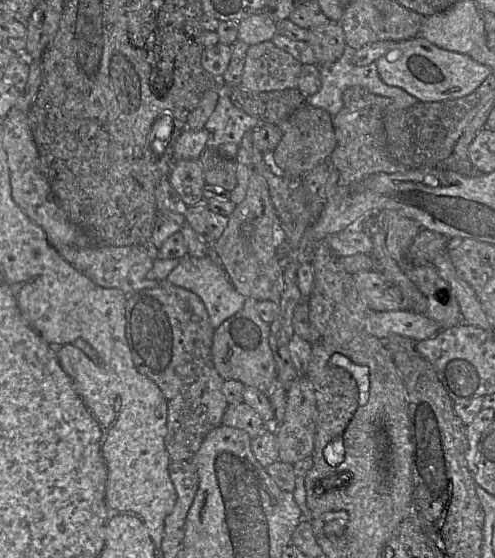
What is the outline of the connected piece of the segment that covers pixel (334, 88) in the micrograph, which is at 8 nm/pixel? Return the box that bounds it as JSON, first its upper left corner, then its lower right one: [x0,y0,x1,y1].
[308,46,419,116]

